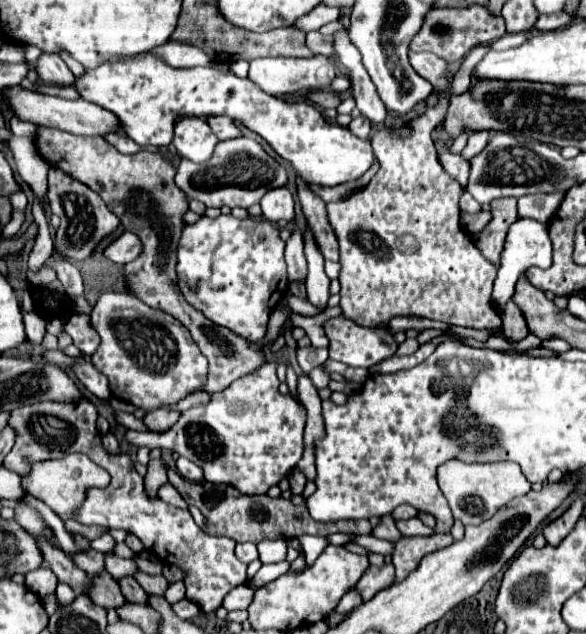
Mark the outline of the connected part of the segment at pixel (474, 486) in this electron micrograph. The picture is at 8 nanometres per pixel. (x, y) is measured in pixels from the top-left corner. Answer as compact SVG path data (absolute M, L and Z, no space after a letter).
M450 460L438 468L438 484L452 508L454 518L462 524L480 524L492 518L512 498L522 496L530 490L530 482L524 478L520 466L514 462L464 464L458 460Z

